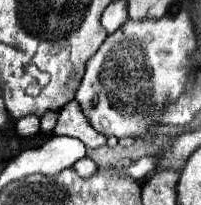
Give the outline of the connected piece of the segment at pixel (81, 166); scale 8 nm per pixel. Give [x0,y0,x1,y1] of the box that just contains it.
[73,158,97,178]

